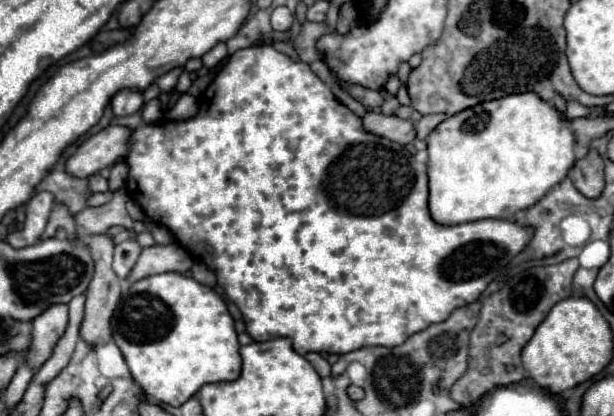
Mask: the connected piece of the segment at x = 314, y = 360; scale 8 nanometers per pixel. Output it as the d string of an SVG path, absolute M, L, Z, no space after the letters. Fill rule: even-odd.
M306 354L306 360L314 366L314 370L316 370L322 378L330 376L330 364L328 364L320 354Z

